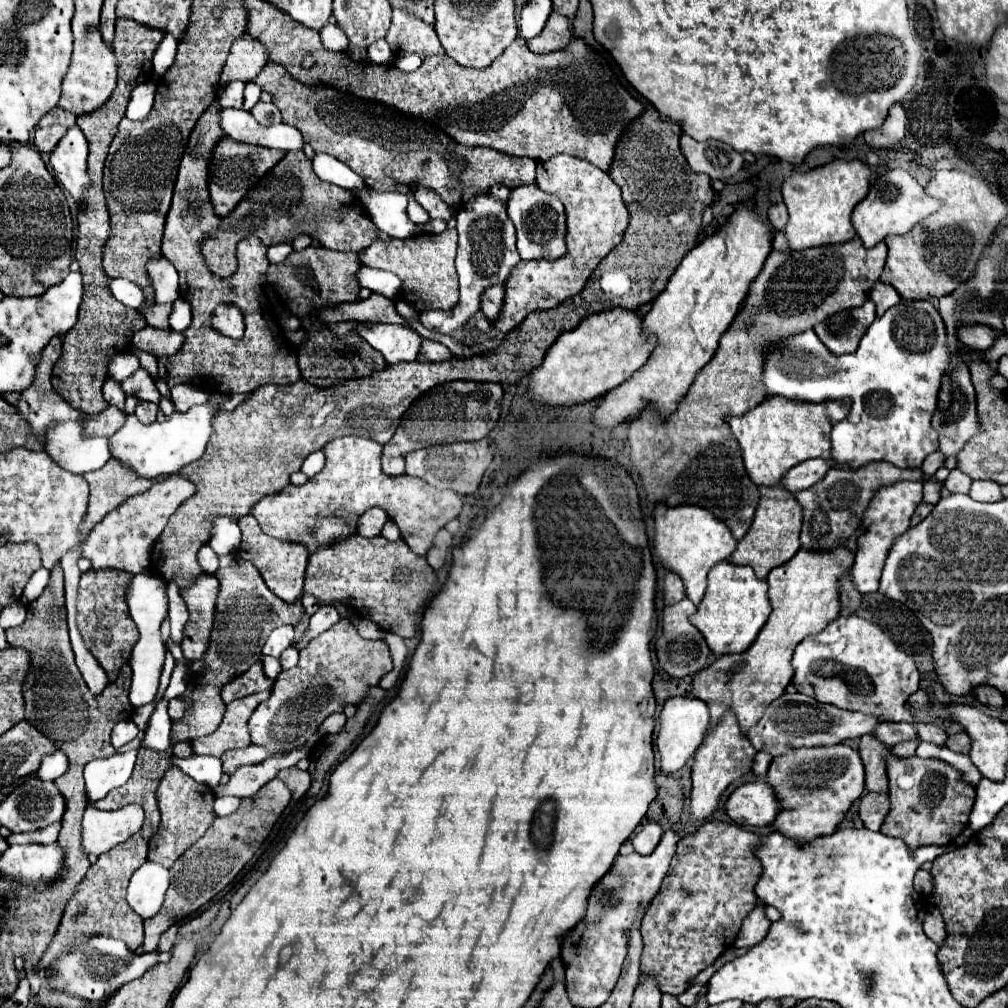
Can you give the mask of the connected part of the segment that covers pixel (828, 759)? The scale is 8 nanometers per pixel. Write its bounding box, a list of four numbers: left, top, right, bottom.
[766,743,864,843]

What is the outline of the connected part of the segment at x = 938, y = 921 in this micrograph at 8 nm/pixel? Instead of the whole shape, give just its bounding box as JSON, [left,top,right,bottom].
[924,907,946,947]

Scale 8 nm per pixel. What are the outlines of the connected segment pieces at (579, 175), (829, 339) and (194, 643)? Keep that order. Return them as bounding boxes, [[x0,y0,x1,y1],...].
[[480,155,630,341],[814,299,876,355],[182,573,220,663]]

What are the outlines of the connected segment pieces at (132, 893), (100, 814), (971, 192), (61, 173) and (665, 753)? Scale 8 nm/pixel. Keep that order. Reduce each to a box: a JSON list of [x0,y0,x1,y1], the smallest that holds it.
[[128,861,170,917],[82,805,142,853],[880,171,1006,299],[50,125,90,203],[656,695,710,773]]

